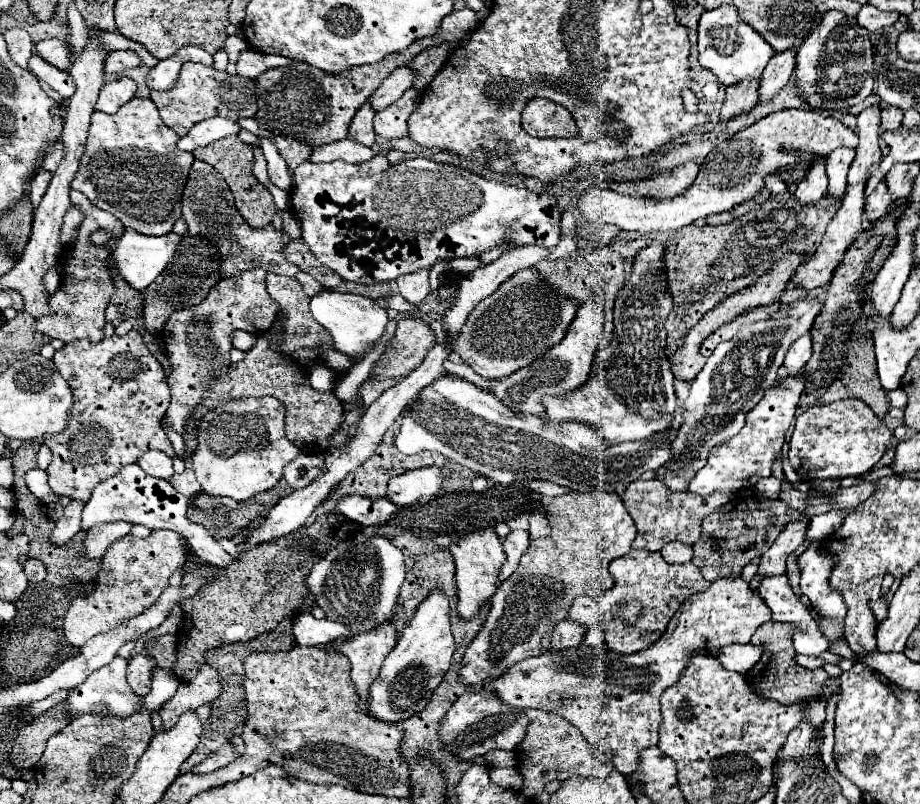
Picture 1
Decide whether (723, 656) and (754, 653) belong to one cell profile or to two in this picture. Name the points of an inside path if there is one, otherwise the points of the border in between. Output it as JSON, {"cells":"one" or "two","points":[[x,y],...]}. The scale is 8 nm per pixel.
{"cells":"one","points":[[724,658]]}

